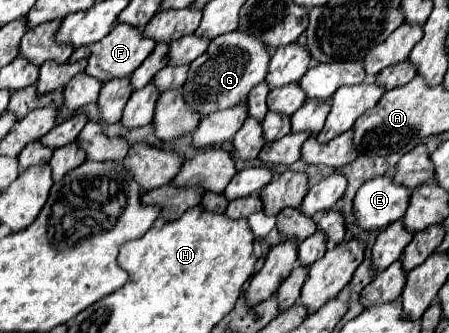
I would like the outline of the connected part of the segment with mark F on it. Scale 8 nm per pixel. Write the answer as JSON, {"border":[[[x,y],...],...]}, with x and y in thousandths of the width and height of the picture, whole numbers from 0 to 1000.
{"border":[[[258,72],[241,108],[232,108],[223,126],[205,132],[205,138],[169,150],[156,168],[151,186],[192,180],[196,192],[192,192],[187,216],[196,228],[209,228],[223,246],[241,246],[241,240],[254,240],[254,234],[281,234],[281,228],[290,228],[325,180],[325,168],[339,156],[339,144],[343,144],[343,126],[330,120],[330,114],[316,114],[316,102],[307,96],[307,84],[285,78],[285,72]]]}

